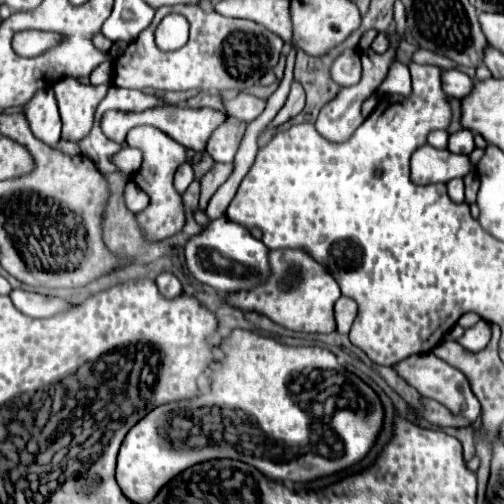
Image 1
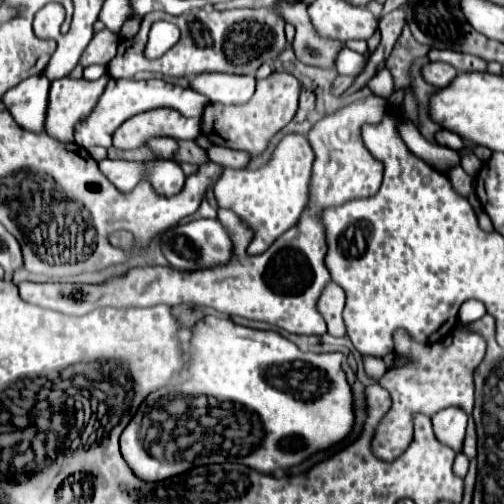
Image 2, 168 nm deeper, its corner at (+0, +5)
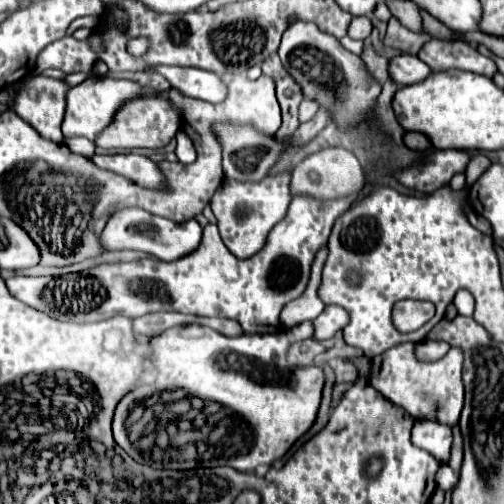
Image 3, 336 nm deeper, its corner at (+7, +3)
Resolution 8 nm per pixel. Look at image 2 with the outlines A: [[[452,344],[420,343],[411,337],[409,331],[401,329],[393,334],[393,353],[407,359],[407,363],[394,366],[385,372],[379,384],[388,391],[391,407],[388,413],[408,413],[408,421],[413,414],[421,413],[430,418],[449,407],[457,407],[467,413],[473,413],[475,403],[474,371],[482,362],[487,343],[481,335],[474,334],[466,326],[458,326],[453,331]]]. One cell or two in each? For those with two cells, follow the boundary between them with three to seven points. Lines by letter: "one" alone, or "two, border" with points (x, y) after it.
A: one

